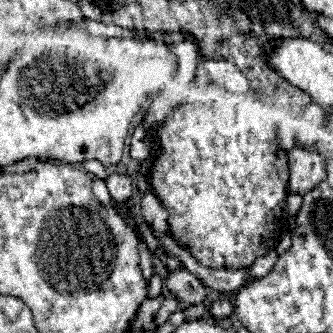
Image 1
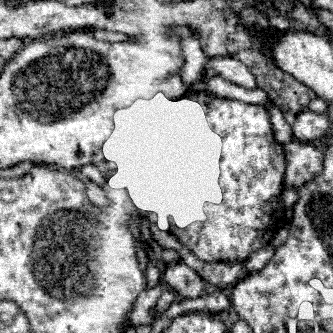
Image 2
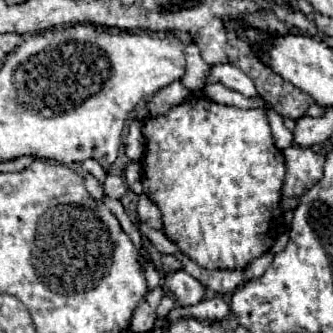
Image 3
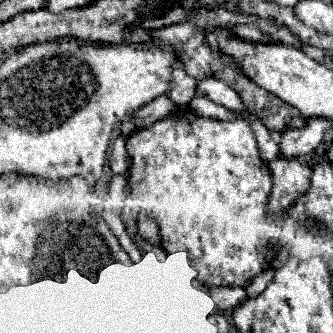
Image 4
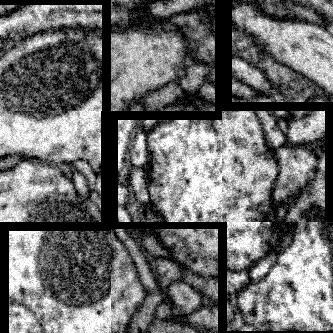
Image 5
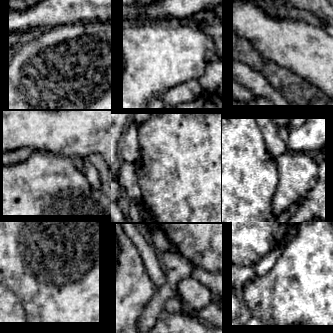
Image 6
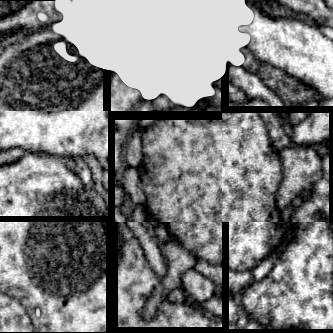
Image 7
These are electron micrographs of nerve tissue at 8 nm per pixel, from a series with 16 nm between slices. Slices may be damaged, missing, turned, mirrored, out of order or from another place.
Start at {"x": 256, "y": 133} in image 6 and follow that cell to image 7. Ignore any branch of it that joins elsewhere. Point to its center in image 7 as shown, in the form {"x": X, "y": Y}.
{"x": 215, "y": 185}

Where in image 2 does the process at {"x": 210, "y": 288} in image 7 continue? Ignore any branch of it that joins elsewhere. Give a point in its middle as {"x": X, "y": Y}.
{"x": 188, "y": 283}

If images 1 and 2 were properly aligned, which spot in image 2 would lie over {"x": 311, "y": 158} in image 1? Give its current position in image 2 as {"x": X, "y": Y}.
{"x": 307, "y": 151}

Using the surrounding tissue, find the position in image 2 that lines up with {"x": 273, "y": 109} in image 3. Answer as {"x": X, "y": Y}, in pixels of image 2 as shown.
{"x": 274, "y": 103}

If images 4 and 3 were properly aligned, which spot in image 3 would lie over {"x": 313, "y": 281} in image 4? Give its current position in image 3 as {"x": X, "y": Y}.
{"x": 312, "y": 266}

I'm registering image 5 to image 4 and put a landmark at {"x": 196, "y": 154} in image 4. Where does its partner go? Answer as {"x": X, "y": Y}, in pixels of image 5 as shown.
{"x": 217, "y": 149}

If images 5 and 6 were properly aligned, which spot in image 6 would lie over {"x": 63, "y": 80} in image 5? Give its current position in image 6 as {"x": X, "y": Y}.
{"x": 82, "y": 74}

